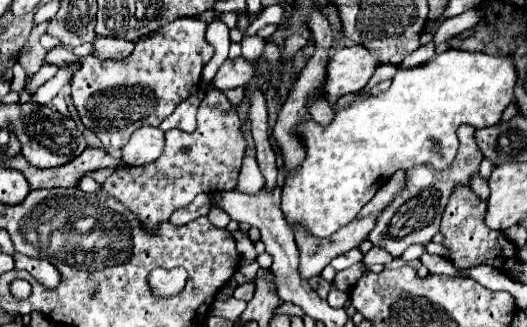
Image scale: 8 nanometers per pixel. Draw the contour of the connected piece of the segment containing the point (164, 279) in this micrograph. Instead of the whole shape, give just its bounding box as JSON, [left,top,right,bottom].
[148,268,188,298]

